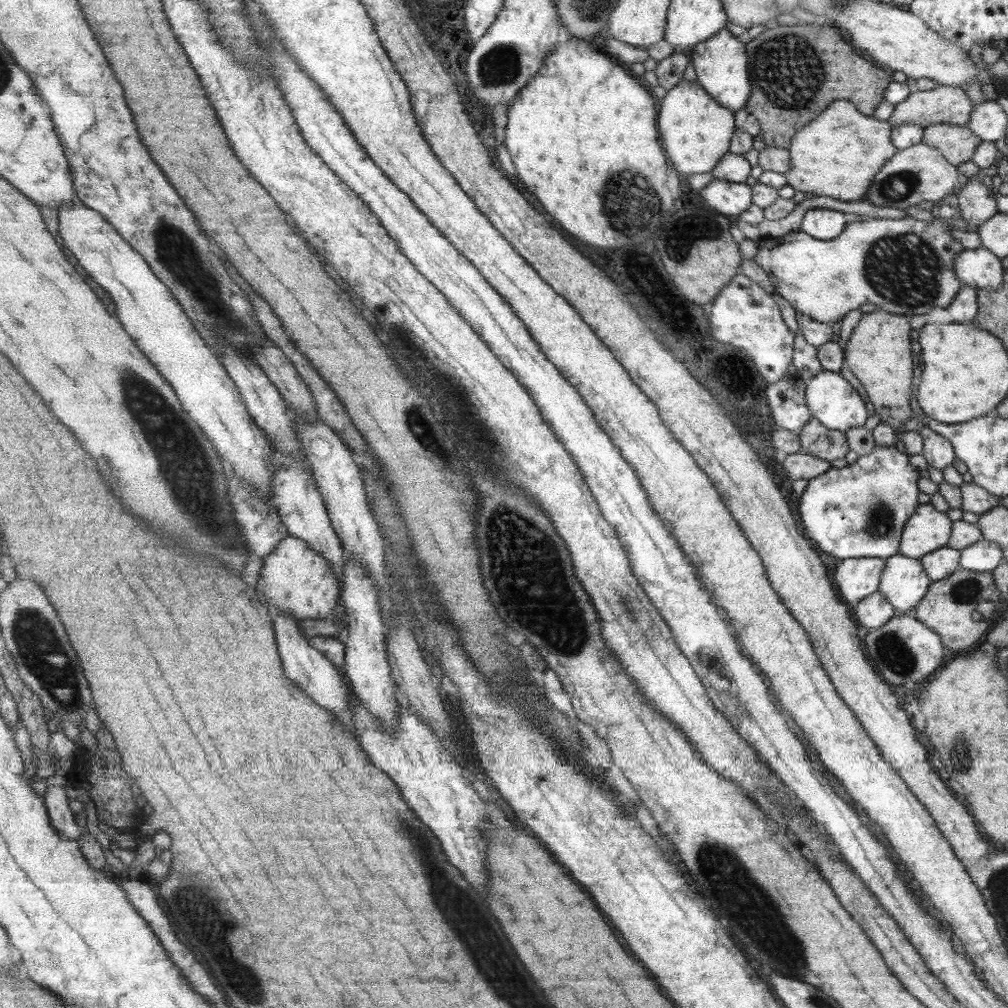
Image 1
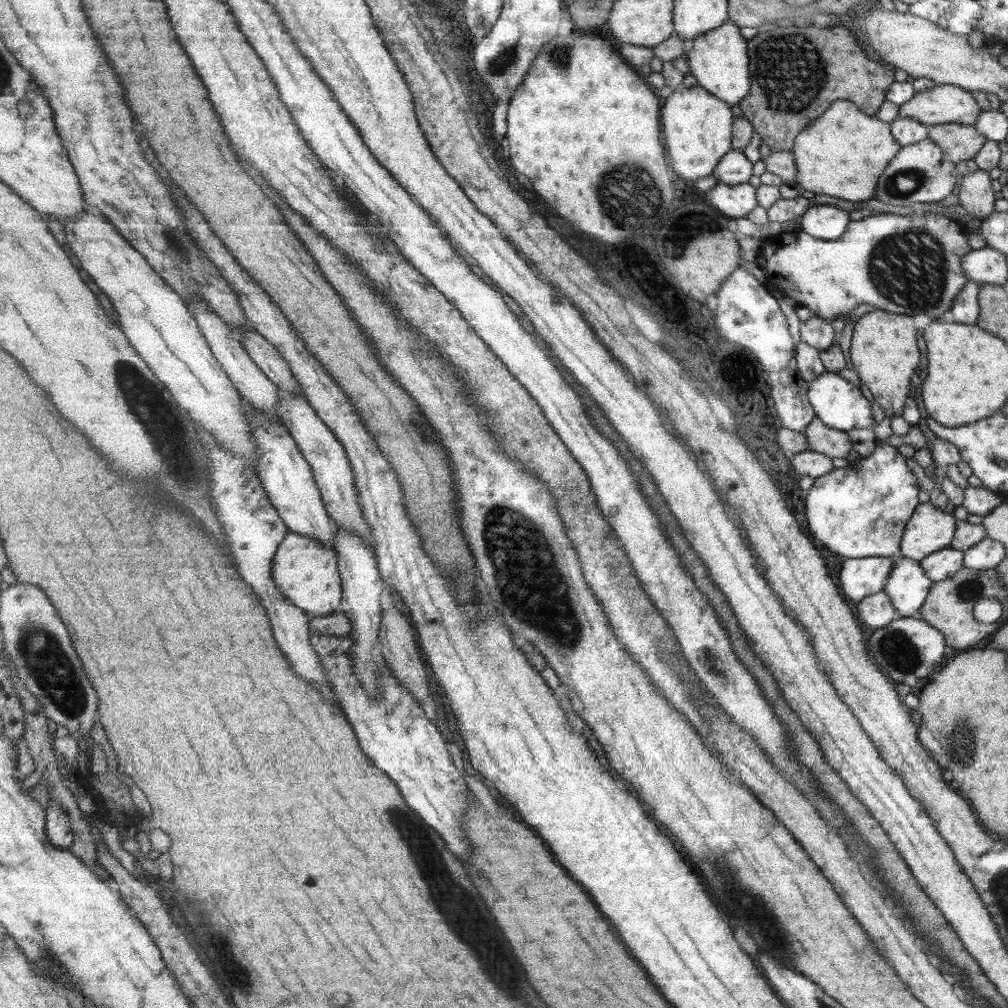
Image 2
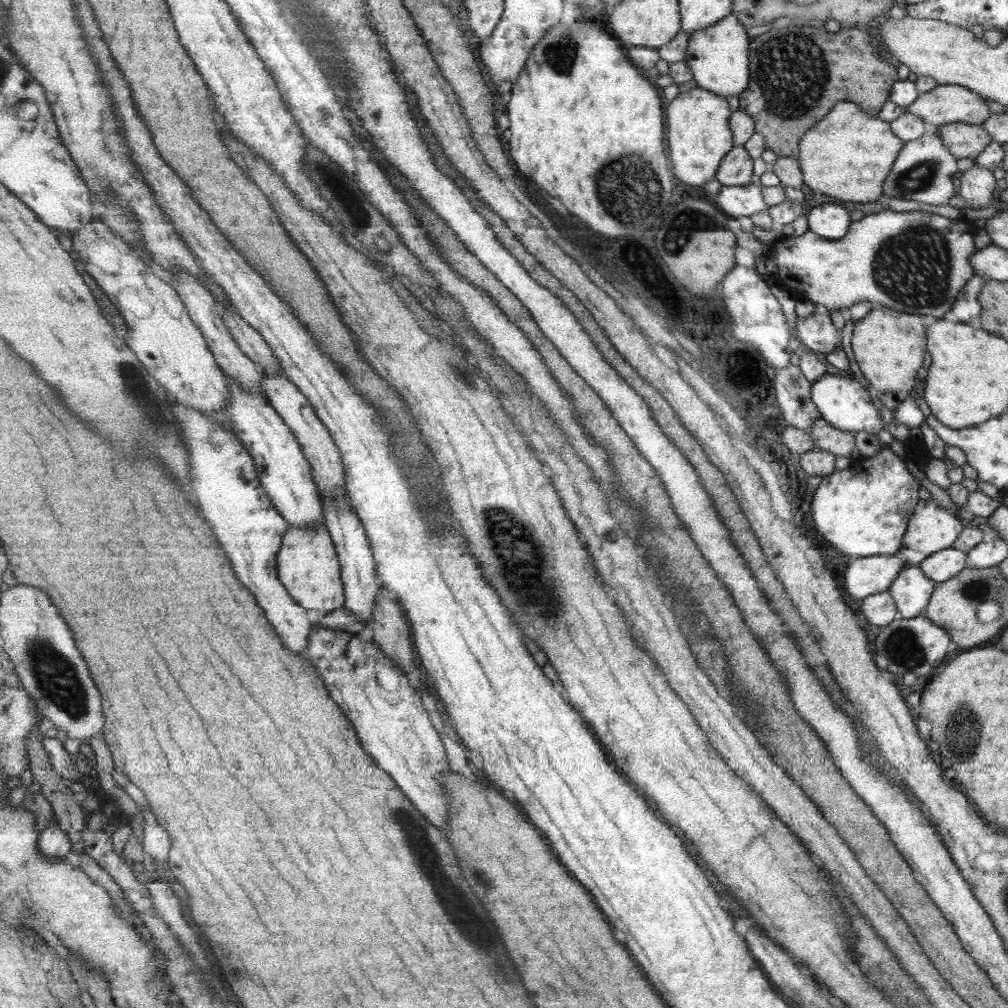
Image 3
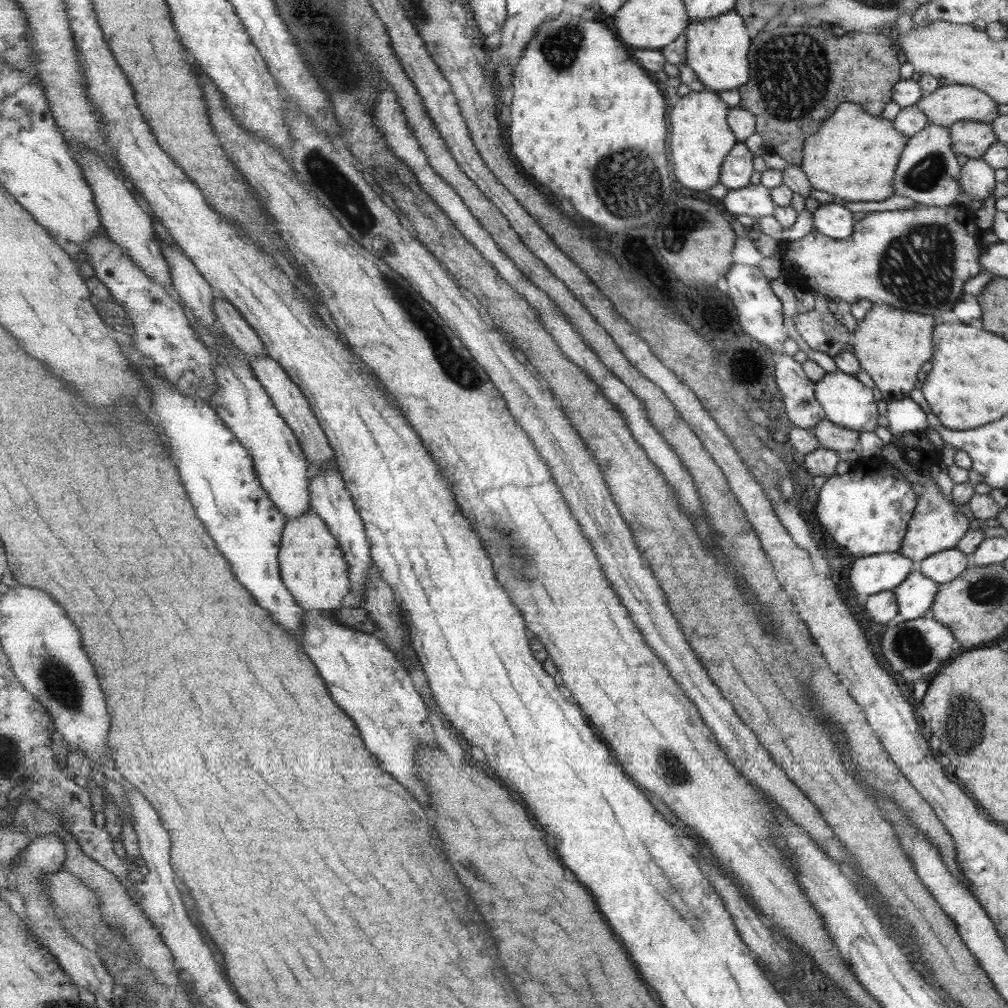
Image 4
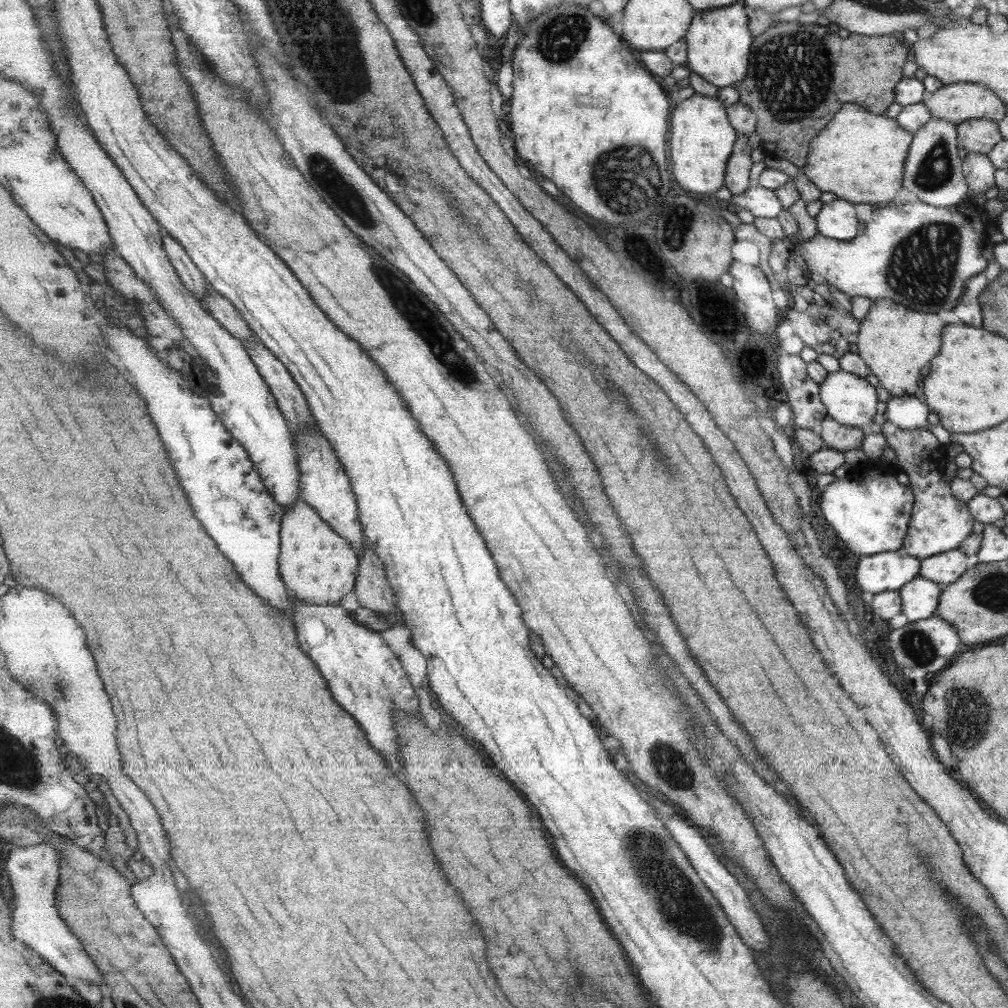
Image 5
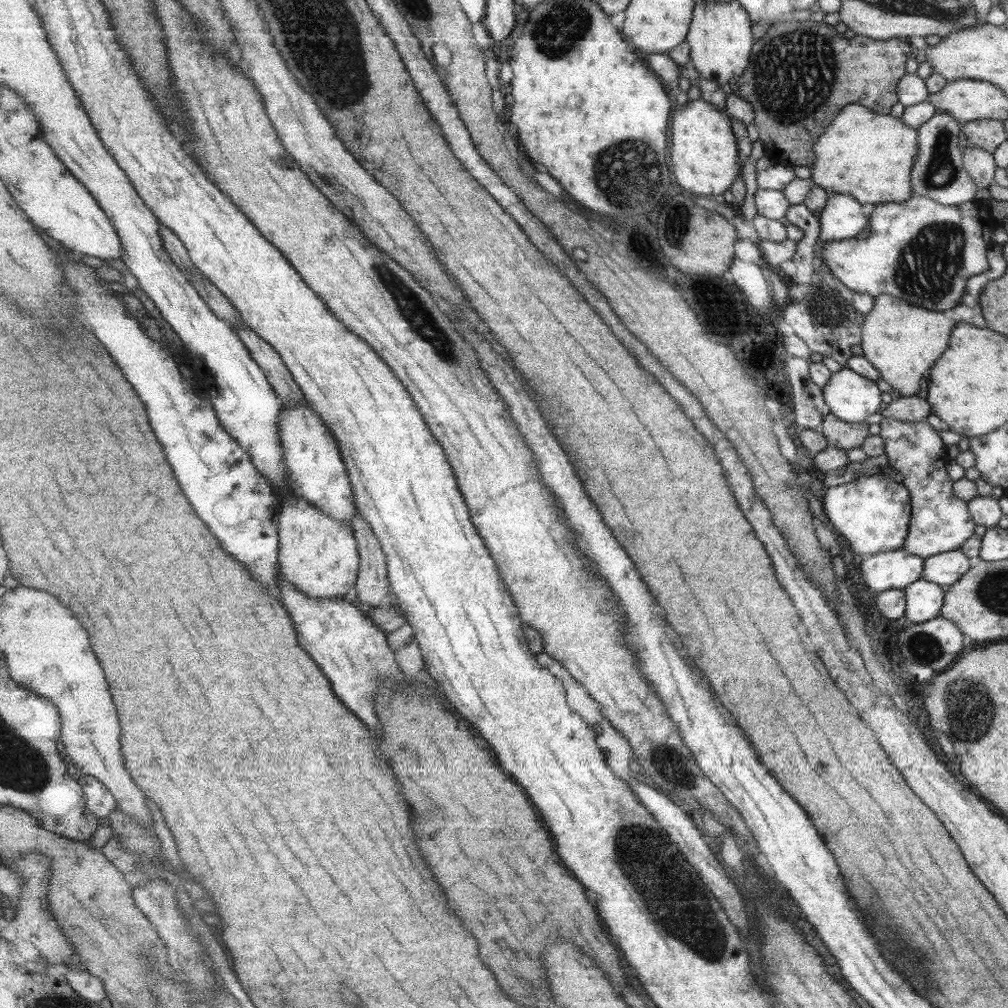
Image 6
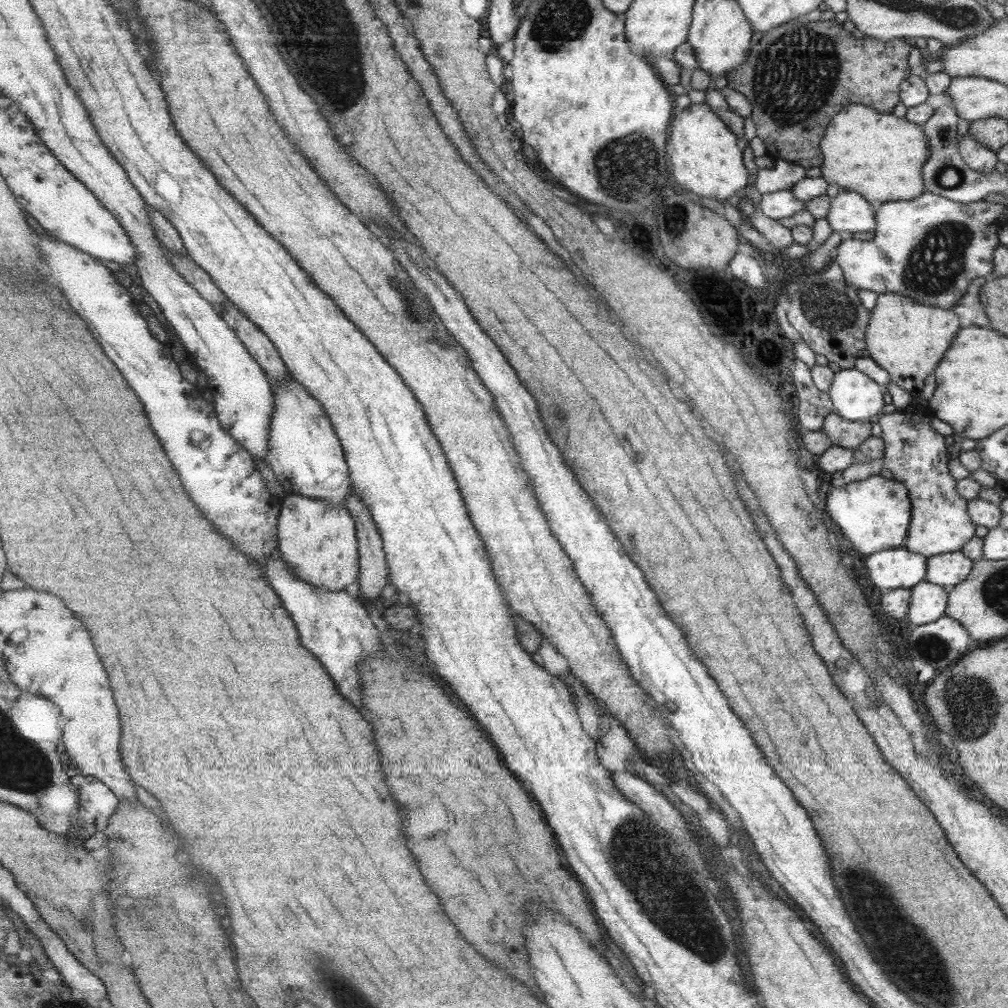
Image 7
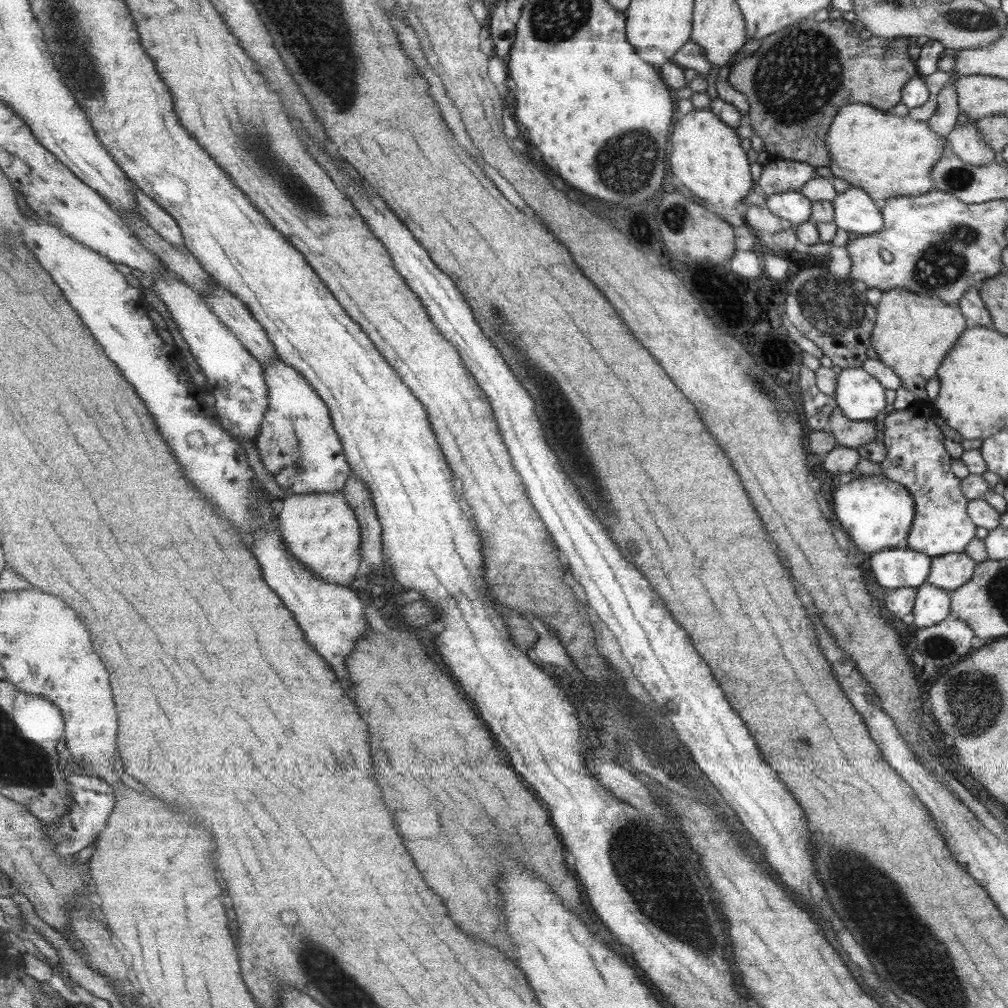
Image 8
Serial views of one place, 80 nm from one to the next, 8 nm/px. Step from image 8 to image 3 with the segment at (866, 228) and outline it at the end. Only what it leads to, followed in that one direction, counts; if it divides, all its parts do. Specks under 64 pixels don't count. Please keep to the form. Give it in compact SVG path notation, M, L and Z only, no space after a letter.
M835 203L815 204L806 213L807 231L826 240L839 240L848 233L849 212Z

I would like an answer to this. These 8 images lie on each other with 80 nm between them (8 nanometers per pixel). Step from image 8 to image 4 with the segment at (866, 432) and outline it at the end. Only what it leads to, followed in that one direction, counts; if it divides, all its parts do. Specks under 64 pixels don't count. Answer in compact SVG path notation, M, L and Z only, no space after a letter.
M820 420L811 430L819 443L819 447L846 455L852 449L857 449L859 433L853 430L844 429L832 421Z

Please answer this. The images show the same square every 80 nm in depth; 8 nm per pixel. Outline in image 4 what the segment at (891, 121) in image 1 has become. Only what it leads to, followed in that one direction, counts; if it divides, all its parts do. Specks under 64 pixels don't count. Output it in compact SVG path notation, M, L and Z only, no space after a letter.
M961 84L939 86L914 106L925 115L927 124L945 128L957 121L991 124L999 116L997 104L987 93Z

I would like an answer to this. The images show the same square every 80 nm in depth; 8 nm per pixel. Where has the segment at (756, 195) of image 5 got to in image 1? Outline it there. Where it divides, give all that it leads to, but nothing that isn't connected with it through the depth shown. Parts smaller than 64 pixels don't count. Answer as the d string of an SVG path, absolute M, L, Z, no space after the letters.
M713 178L701 190L707 206L723 216L739 215L751 202L751 189L745 183L730 183Z

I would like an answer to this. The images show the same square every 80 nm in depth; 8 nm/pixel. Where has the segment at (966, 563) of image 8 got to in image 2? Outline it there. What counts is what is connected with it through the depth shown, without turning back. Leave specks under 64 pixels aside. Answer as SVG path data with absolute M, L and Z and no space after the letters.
M949 547L942 548L922 558L920 565L933 583L943 581L951 578L962 566L962 552Z

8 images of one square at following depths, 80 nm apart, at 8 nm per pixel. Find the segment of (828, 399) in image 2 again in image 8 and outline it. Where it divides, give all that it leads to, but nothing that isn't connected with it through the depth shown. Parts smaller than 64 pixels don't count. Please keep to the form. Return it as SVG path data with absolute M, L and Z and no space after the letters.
M860 366L841 369L836 378L834 401L849 420L874 419L883 410L883 388Z

